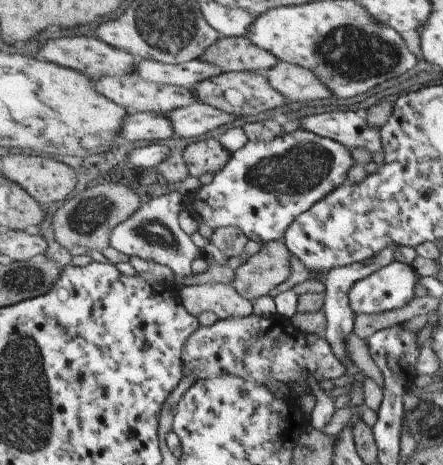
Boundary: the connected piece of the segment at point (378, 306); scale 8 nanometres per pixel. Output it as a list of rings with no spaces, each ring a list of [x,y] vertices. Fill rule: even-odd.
[[[394,260],[388,266],[367,275],[350,287],[348,293],[350,308],[356,315],[358,313],[378,314],[402,308],[414,296],[420,295],[420,288],[416,285],[419,278],[412,266]]]

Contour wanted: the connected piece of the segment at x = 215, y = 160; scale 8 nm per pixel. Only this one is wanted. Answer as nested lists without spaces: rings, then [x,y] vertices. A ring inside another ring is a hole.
[[[217,138],[202,140],[188,145],[183,150],[183,161],[186,163],[189,176],[200,178],[203,174],[215,175],[231,157]]]

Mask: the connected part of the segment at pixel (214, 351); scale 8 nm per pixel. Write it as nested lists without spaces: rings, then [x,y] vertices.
[[[278,312],[267,317],[256,316],[254,313],[243,317],[228,317],[216,320],[209,327],[199,326],[181,348],[181,363],[182,377],[193,374],[197,380],[200,380],[228,373],[233,377],[240,377],[257,385],[265,385],[268,380],[284,382],[290,389],[292,384],[306,383],[306,376],[311,374],[314,375],[317,382],[340,378],[343,374],[347,374],[345,366],[342,366],[342,363],[334,356],[323,335],[299,331],[292,324],[291,319],[287,319]]]

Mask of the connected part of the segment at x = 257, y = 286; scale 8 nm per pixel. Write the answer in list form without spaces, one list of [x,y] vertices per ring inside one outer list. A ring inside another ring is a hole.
[[[280,241],[263,244],[259,253],[251,256],[235,270],[231,285],[245,299],[268,295],[290,276],[291,252]]]

